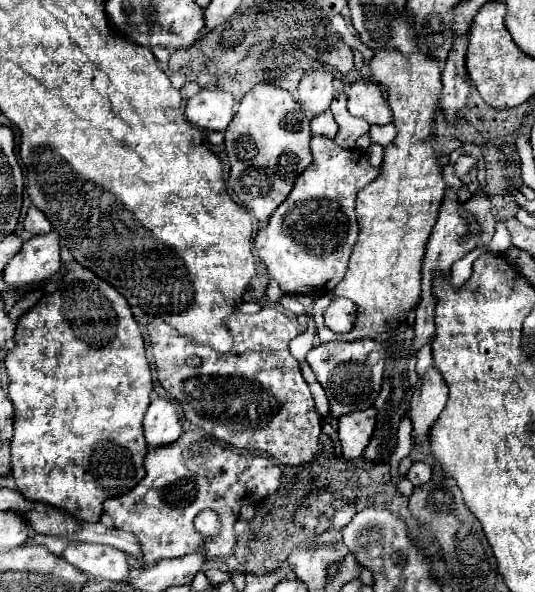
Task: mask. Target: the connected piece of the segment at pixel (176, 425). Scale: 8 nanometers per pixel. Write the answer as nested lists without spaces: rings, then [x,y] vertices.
[[[154,396],[144,416],[144,436],[150,448],[172,444],[180,438],[182,424],[176,404],[168,398]]]

